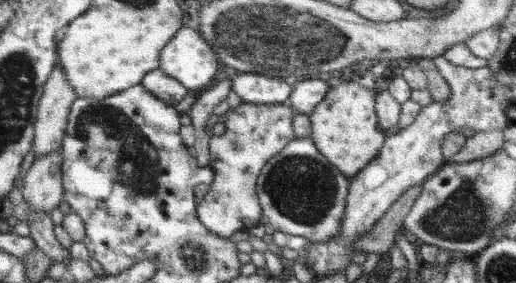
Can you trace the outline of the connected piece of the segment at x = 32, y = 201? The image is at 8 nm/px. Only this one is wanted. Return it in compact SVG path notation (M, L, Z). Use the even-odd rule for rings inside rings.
M60 149L38 157L24 175L21 188L24 201L32 211L50 211L62 203L62 155Z

